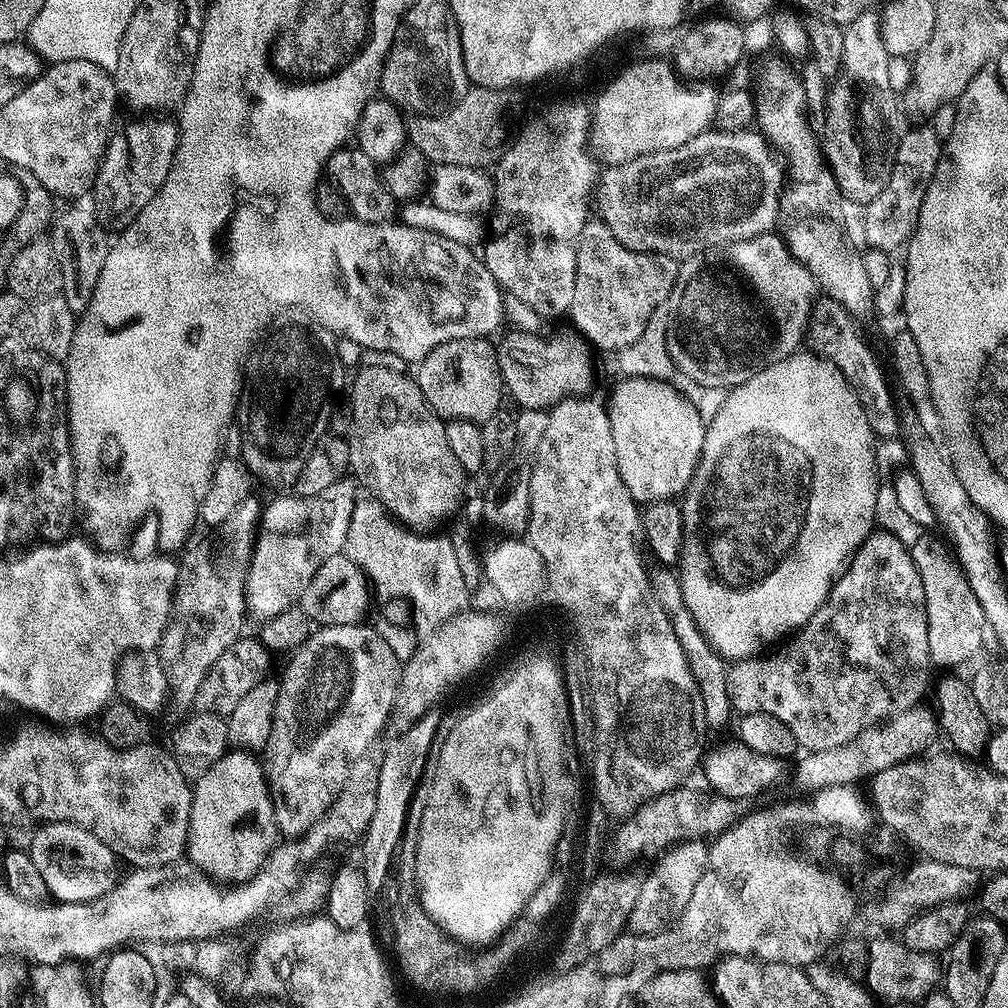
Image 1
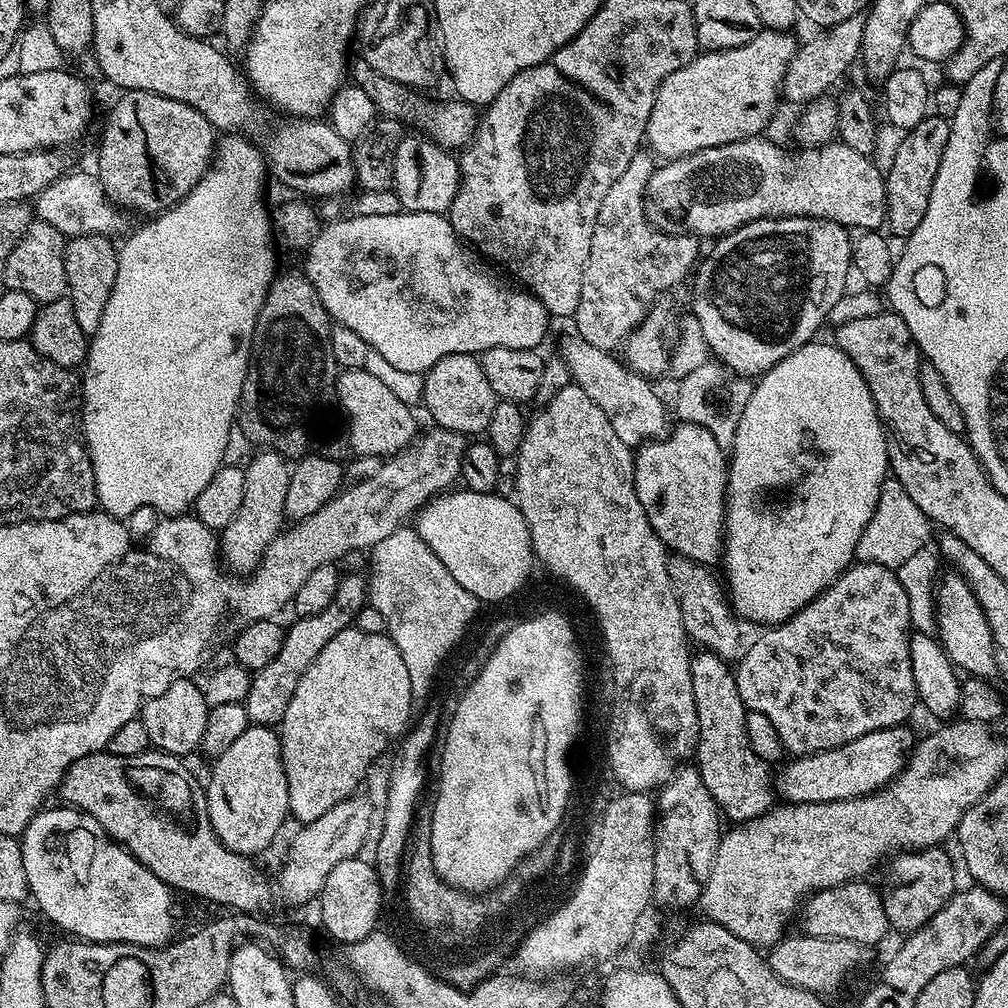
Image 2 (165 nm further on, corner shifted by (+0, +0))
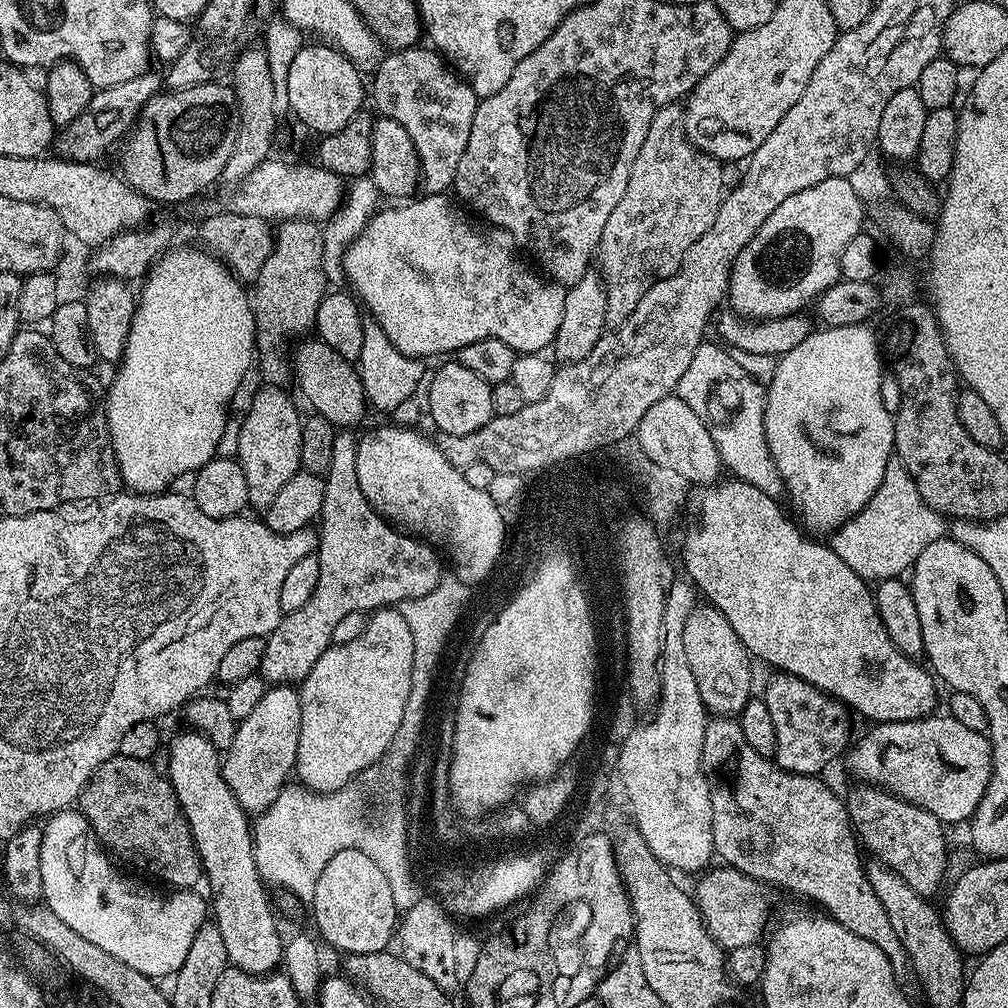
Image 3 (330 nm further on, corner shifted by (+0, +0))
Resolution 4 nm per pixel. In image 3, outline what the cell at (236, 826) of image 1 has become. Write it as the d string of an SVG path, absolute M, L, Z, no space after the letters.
M292 686L269 687L262 702L258 702L258 707L250 713L250 718L237 723L234 742L226 750L222 767L234 798L238 798L245 812L265 812L289 783L296 767L301 726L300 693Z

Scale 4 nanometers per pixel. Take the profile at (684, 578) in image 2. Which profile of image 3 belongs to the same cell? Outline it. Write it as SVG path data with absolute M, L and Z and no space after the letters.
M700 602L692 609L686 618L686 626L682 626L682 648L686 654L686 662L690 662L690 674L694 674L694 682L698 682L698 694L702 694L702 702L709 713L720 718L732 718L743 710L748 700L753 699L753 661L750 653L738 638L738 634L734 634L734 626L726 622L726 618L713 604Z

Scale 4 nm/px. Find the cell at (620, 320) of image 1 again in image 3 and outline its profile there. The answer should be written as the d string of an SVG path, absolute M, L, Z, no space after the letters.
M679 103L668 104L654 114L654 122L646 130L646 142L634 158L626 194L614 206L600 239L598 272L606 289L609 325L621 324L652 284L675 274L686 250L714 226L718 206L726 195L720 168L721 161L698 151L688 141Z

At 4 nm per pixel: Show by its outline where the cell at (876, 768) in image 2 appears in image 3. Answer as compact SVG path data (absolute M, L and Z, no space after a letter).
M947 714L910 722L873 723L869 728L846 752L848 768L857 781L875 784L922 806L945 826L971 820L991 780L992 748L985 733L961 726Z

